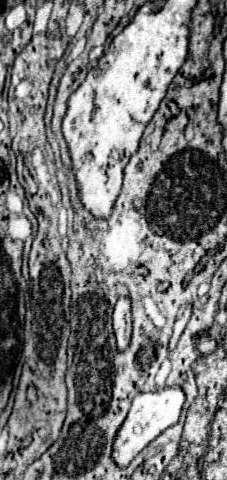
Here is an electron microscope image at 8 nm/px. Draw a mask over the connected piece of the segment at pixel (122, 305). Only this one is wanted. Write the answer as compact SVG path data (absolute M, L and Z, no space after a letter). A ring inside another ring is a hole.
M120 297L114 307L114 335L116 335L116 347L118 351L124 351L130 345L132 337L132 317L130 317L130 299Z

